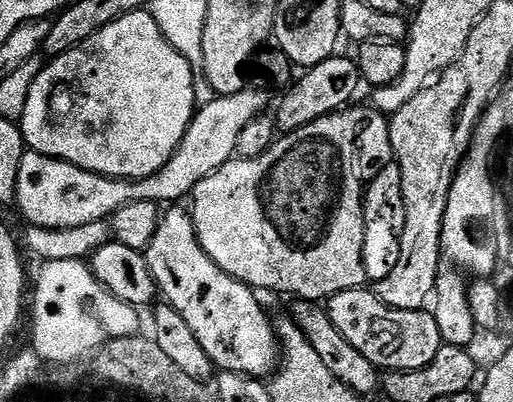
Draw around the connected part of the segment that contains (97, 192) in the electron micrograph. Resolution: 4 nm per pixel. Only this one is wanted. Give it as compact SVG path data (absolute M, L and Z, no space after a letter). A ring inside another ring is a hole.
M246 87L240 89L235 95L226 97L214 96L205 106L194 112L193 122L187 127L179 147L171 155L166 163L153 177L142 181L117 181L113 177L104 177L98 173L91 173L86 169L75 167L66 161L60 161L47 155L39 155L32 151L26 151L23 155L23 163L19 163L19 177L17 179L16 208L21 208L21 213L26 217L29 225L38 225L47 229L70 229L71 227L83 227L83 223L95 223L112 218L119 207L136 201L156 201L158 203L181 203L192 194L193 188L203 179L207 179L219 167L223 167L228 161L234 160L239 143L239 134L247 123L251 123L256 117L266 112L265 104L269 101L268 92Z

